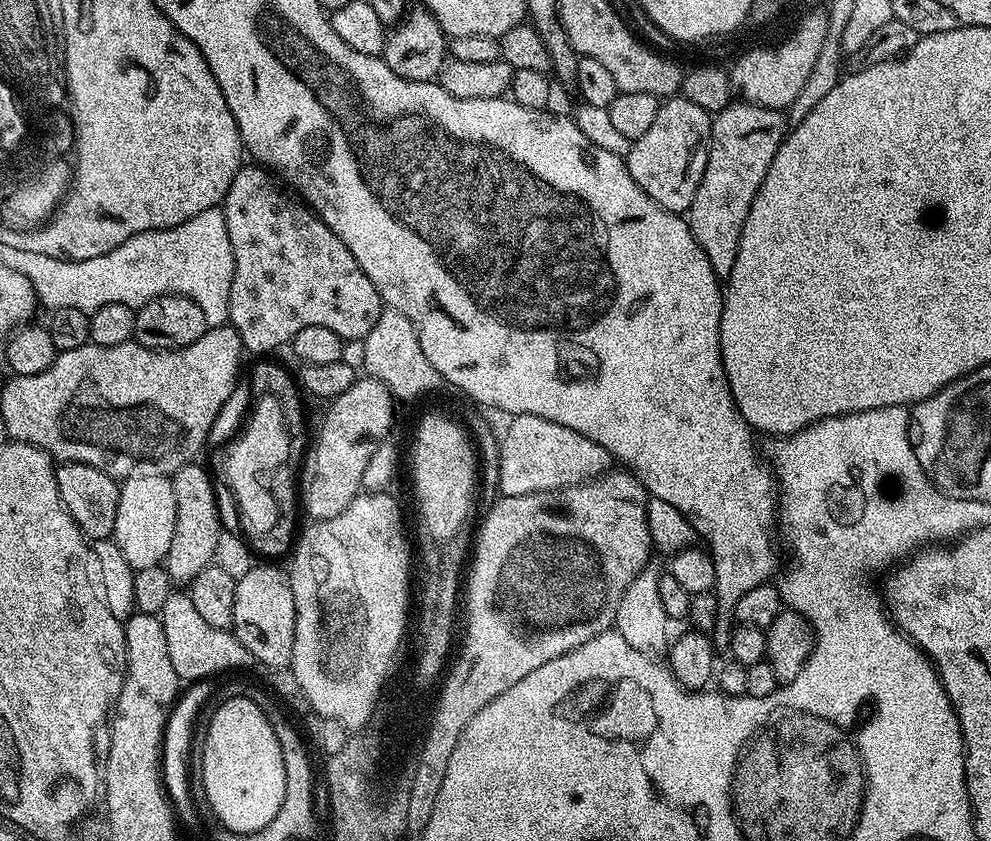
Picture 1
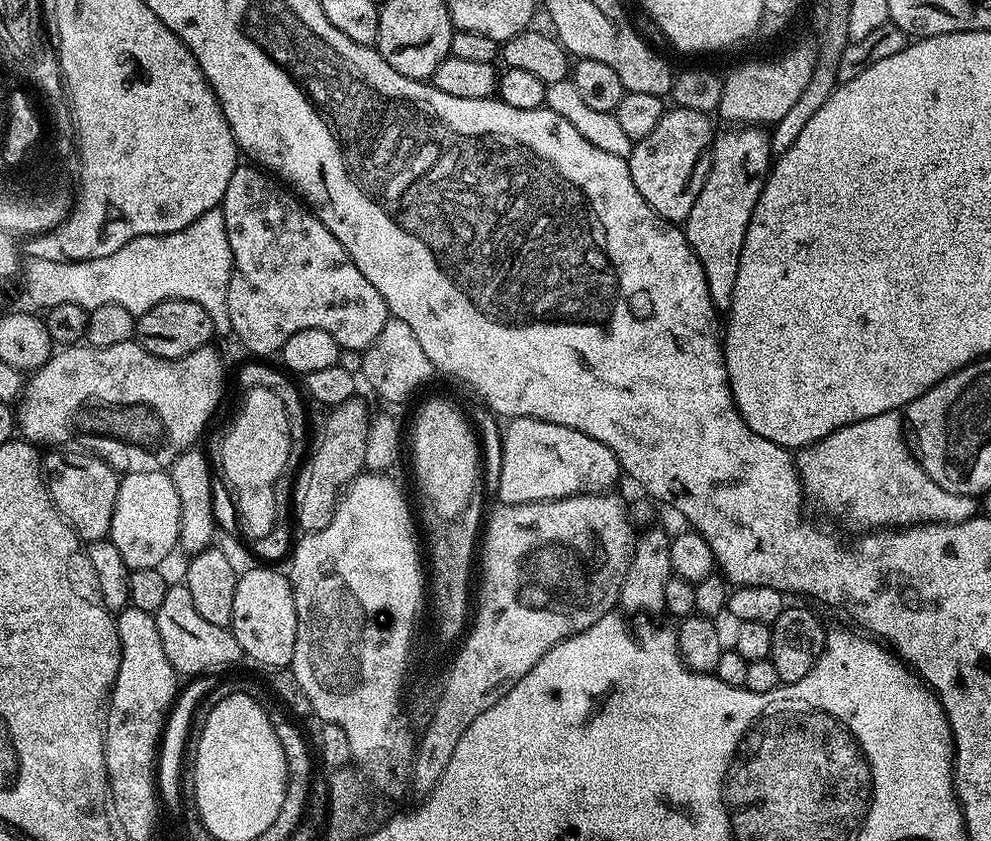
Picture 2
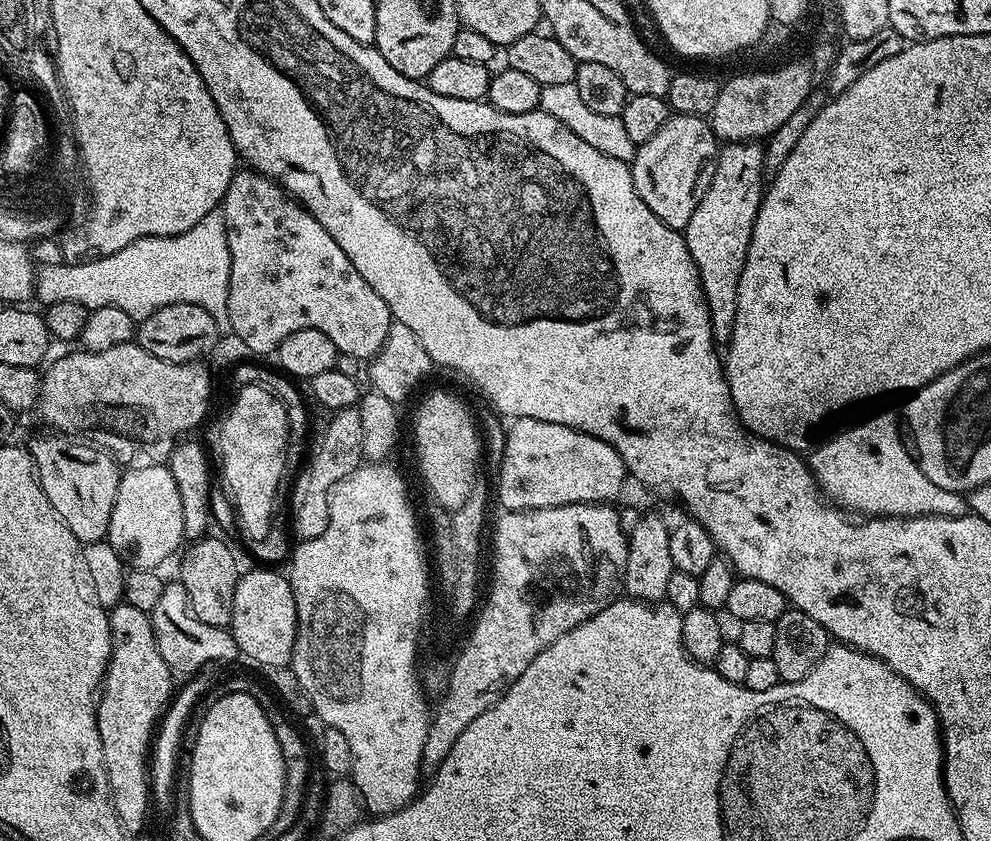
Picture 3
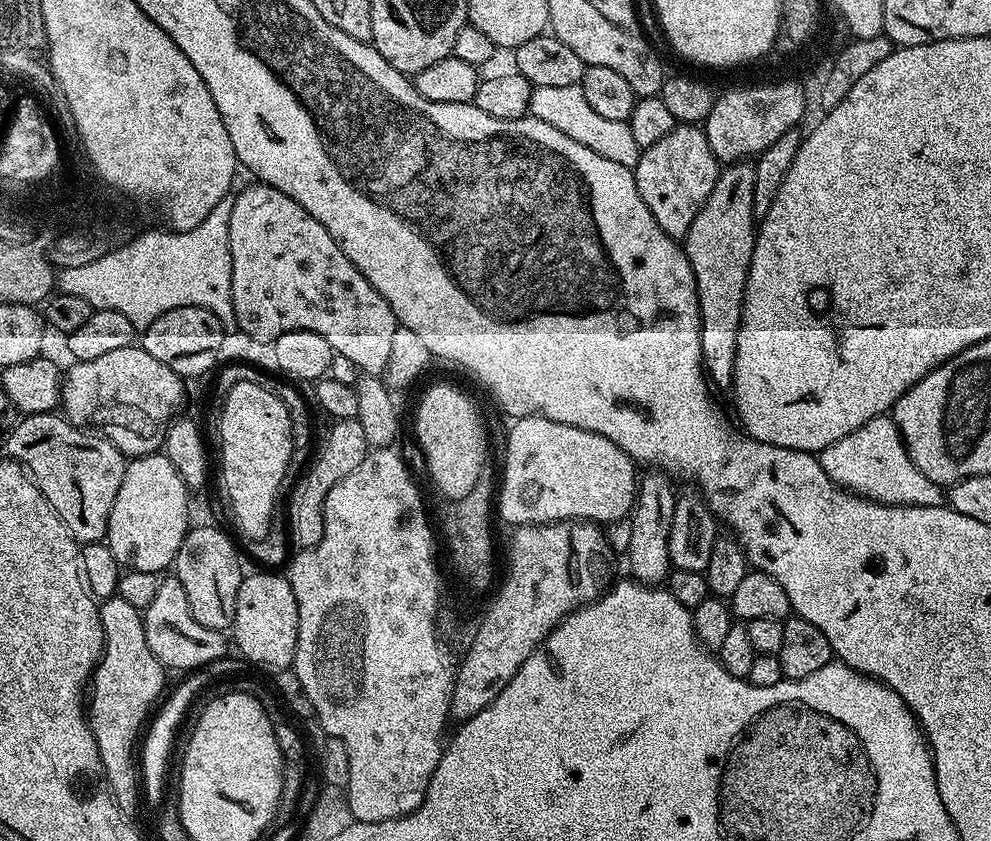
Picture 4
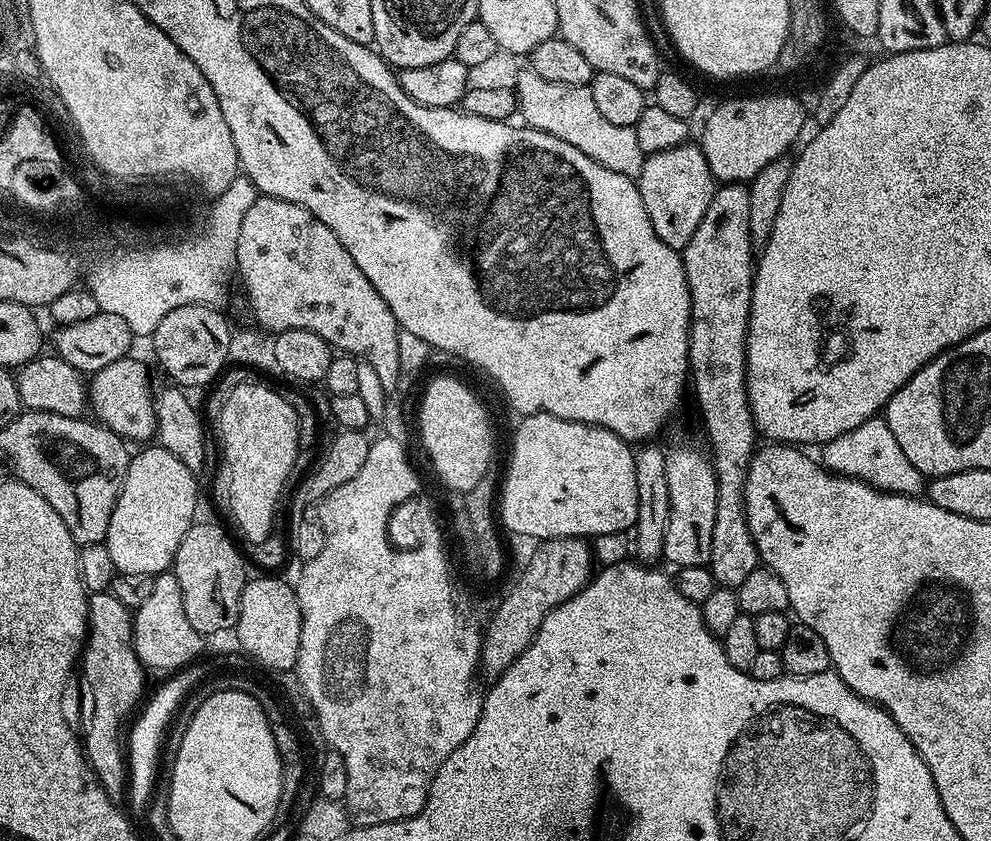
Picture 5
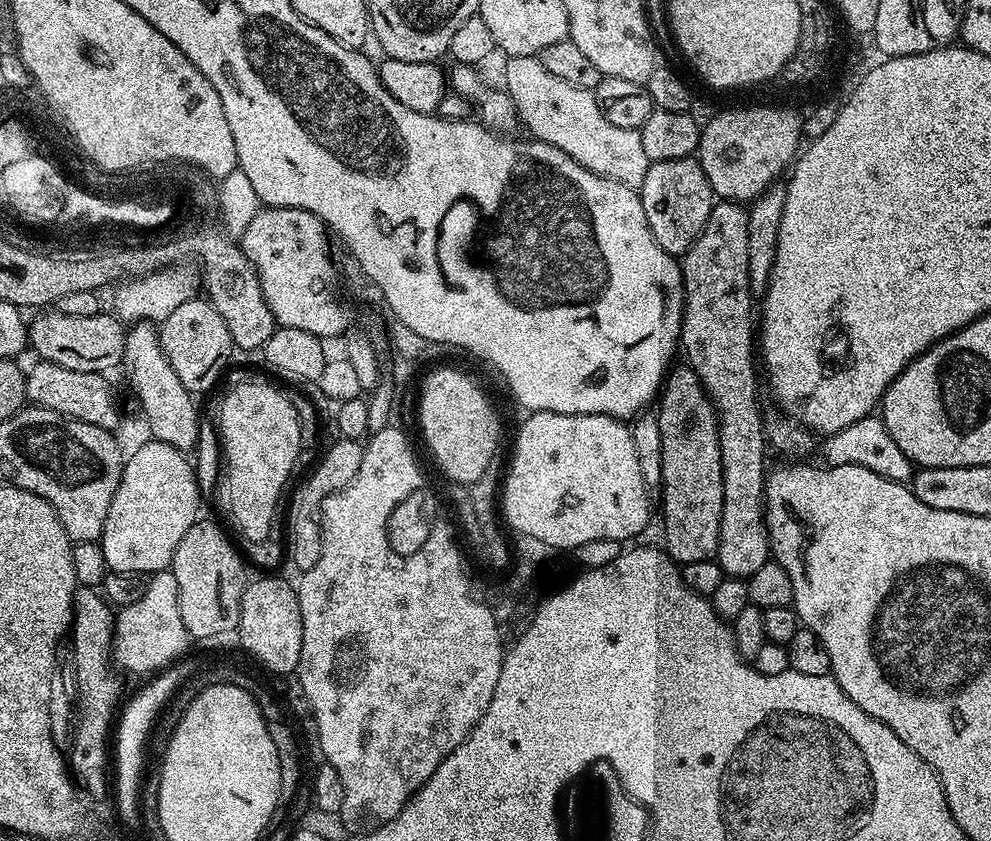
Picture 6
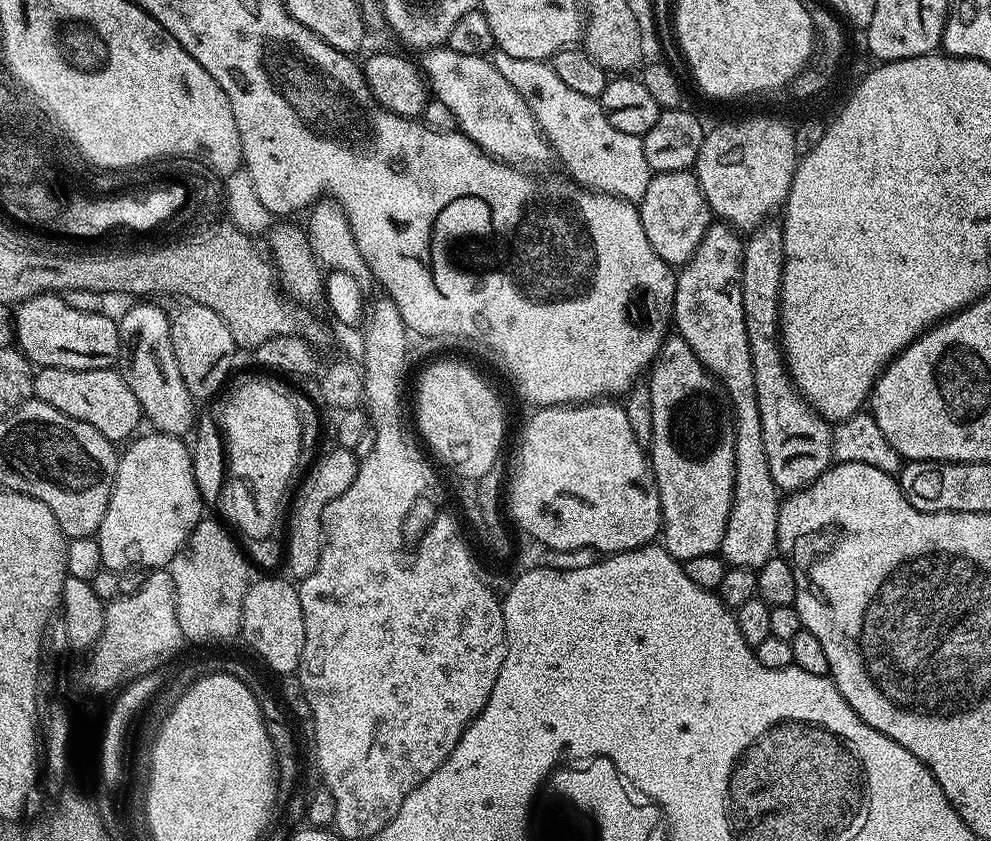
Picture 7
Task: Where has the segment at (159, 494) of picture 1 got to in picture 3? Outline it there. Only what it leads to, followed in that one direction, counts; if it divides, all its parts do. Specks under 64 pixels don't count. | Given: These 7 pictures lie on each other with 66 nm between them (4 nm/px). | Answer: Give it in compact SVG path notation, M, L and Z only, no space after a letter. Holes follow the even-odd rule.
M159 464L158 466L142 466L141 468L127 469L120 477L120 485L118 486L118 498L114 498L114 510L110 518L110 526L108 527L107 543L111 544L112 549L123 558L125 565L133 568L151 568L159 569L159 564L164 564L176 551L181 551L180 544L185 543L184 538L184 519L182 518L182 498L178 498L178 486L174 486L174 478L170 474L167 466Z

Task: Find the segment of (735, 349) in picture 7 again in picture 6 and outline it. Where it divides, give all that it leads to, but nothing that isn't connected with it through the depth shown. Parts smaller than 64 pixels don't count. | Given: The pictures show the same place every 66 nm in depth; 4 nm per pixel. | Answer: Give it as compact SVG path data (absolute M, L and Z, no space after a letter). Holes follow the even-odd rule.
M720 200L719 202L713 203L712 209L710 210L710 218L706 218L706 226L698 234L696 241L690 245L688 251L684 253L682 257L682 271L684 274L684 317L680 323L680 343L679 347L682 349L682 356L686 359L687 367L694 370L694 374L698 374L698 378L702 382L702 386L708 392L708 397L712 400L713 406L716 408L716 415L720 417L720 449L722 450L722 522L720 523L720 537L718 538L718 546L716 547L716 555L714 557L717 564L719 564L722 571L724 571L725 576L738 576L741 578L747 578L754 574L754 570L758 570L763 564L769 563L770 560L770 549L768 546L768 528L764 525L764 486L766 483L766 467L764 468L764 444L766 448L766 419L760 413L760 388L756 385L756 368L758 372L758 364L752 361L752 352L754 356L754 312L752 316L752 299L754 299L754 293L752 287L750 286L750 262L748 260L748 236L746 230L748 229L748 208L745 207L743 203L733 202L730 200Z

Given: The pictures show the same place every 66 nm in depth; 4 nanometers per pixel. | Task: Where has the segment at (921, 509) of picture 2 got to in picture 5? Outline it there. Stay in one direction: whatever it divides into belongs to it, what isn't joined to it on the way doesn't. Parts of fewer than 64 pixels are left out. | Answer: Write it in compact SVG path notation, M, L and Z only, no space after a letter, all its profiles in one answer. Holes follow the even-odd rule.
M873 418L854 426L846 434L838 434L830 443L823 445L823 467L829 472L842 476L852 476L855 480L866 482L882 492L892 492L895 496L919 497L926 488L926 477L906 458L902 446L894 438L890 426L882 418Z

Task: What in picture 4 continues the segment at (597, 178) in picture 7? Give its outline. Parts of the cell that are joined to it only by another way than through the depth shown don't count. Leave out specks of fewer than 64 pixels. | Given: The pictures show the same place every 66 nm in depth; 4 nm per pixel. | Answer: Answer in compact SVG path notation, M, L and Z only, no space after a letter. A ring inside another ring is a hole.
M579 84L533 88L528 110L534 118L550 122L550 126L562 130L562 134L574 138L574 142L590 146L594 154L602 154L602 158L610 158L610 162L618 162L621 166L635 169L642 150L634 138L634 133L630 131L628 121L614 122L610 118L601 118L586 102Z

